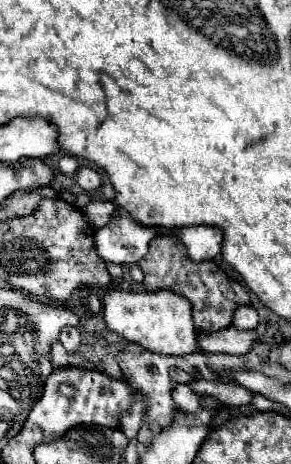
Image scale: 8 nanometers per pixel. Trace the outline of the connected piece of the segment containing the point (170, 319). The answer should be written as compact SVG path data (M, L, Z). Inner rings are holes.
M109 290L103 298L103 316L109 330L129 342L141 344L157 354L189 354L197 352L197 334L191 318L191 304L175 292L121 292Z

